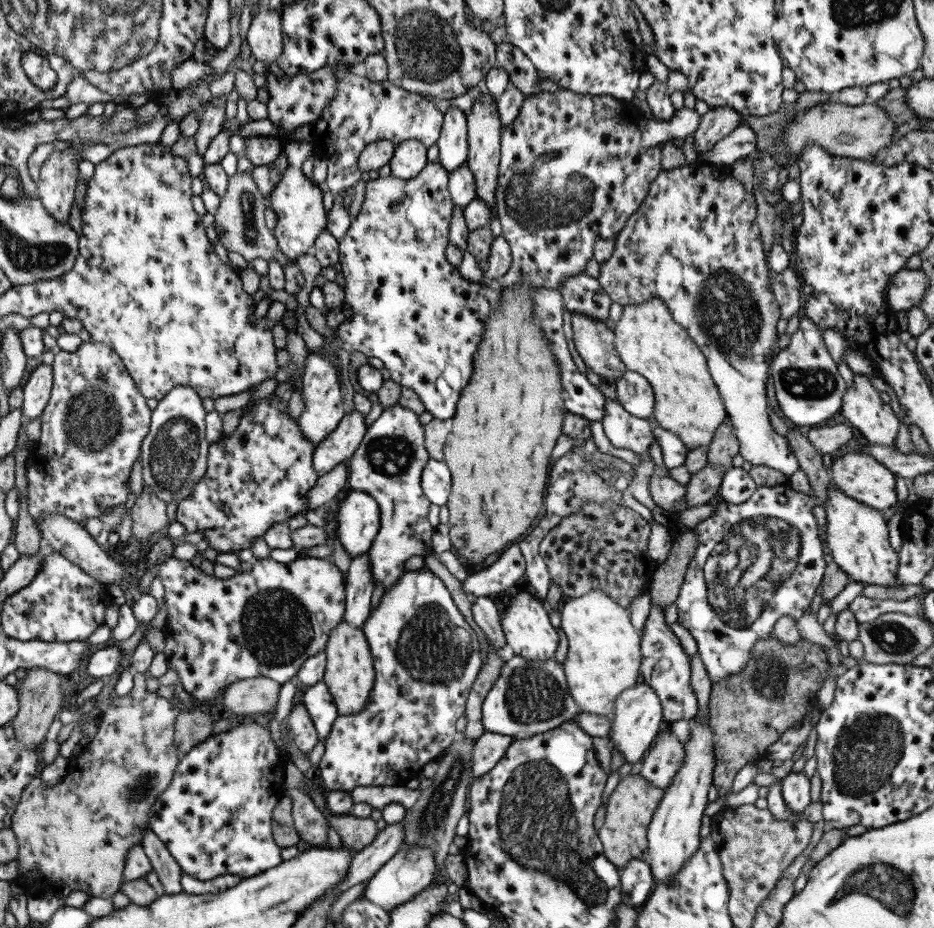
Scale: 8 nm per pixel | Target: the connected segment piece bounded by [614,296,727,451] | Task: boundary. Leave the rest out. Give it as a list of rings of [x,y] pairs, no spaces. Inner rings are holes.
[[[652,296],[644,304],[624,306],[622,318],[616,322],[616,328],[614,328],[614,346],[620,360],[628,367],[628,370],[638,372],[651,384],[656,398],[651,419],[653,424],[673,432],[684,442],[688,451],[698,446],[708,446],[718,426],[727,416],[724,402],[716,383],[712,380],[706,357],[690,338],[690,334],[672,319],[662,299]]]

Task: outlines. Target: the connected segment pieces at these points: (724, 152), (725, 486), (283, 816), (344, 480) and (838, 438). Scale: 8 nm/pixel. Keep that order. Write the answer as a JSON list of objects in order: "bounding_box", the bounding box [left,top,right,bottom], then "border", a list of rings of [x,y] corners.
[{"bounding_box":[699,124,757,167],"border":[[[739,124],[728,136],[722,140],[719,140],[703,157],[699,159],[708,160],[714,165],[729,167],[742,157],[748,156],[750,152],[754,152],[757,144],[756,134],[750,128],[748,124]]]},{"bounding_box":[718,466,757,504],"border":[[[732,466],[724,473],[718,499],[730,504],[742,504],[754,494],[757,487],[749,472],[742,467]]]},{"bounding_box":[272,794,299,849],"border":[[[284,794],[278,801],[277,807],[272,813],[274,840],[281,849],[296,846],[299,841],[299,836],[291,814],[293,810],[292,799]]]},{"bounding_box":[306,460,348,511],"border":[[[346,460],[334,466],[330,472],[318,477],[316,484],[308,494],[306,511],[324,506],[328,500],[337,500],[348,487],[348,465]]]},{"bounding_box":[803,423,854,454],"border":[[[839,423],[830,427],[812,427],[805,429],[803,432],[816,449],[823,454],[829,454],[838,450],[840,446],[844,446],[852,438],[852,434],[854,434],[852,427],[848,423]]]}]

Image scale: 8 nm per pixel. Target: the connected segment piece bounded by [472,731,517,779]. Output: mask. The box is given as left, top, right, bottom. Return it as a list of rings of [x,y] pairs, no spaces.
[[[485,731],[474,743],[474,756],[472,757],[473,778],[484,776],[490,772],[496,763],[506,753],[510,743],[516,736],[506,736]]]

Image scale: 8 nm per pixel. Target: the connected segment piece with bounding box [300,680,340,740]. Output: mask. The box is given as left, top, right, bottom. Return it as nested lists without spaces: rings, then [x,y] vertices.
[[[323,680],[314,683],[312,687],[306,689],[300,702],[306,706],[306,710],[309,712],[318,733],[318,740],[326,738],[334,721],[340,716],[333,696],[328,690],[328,685]]]

